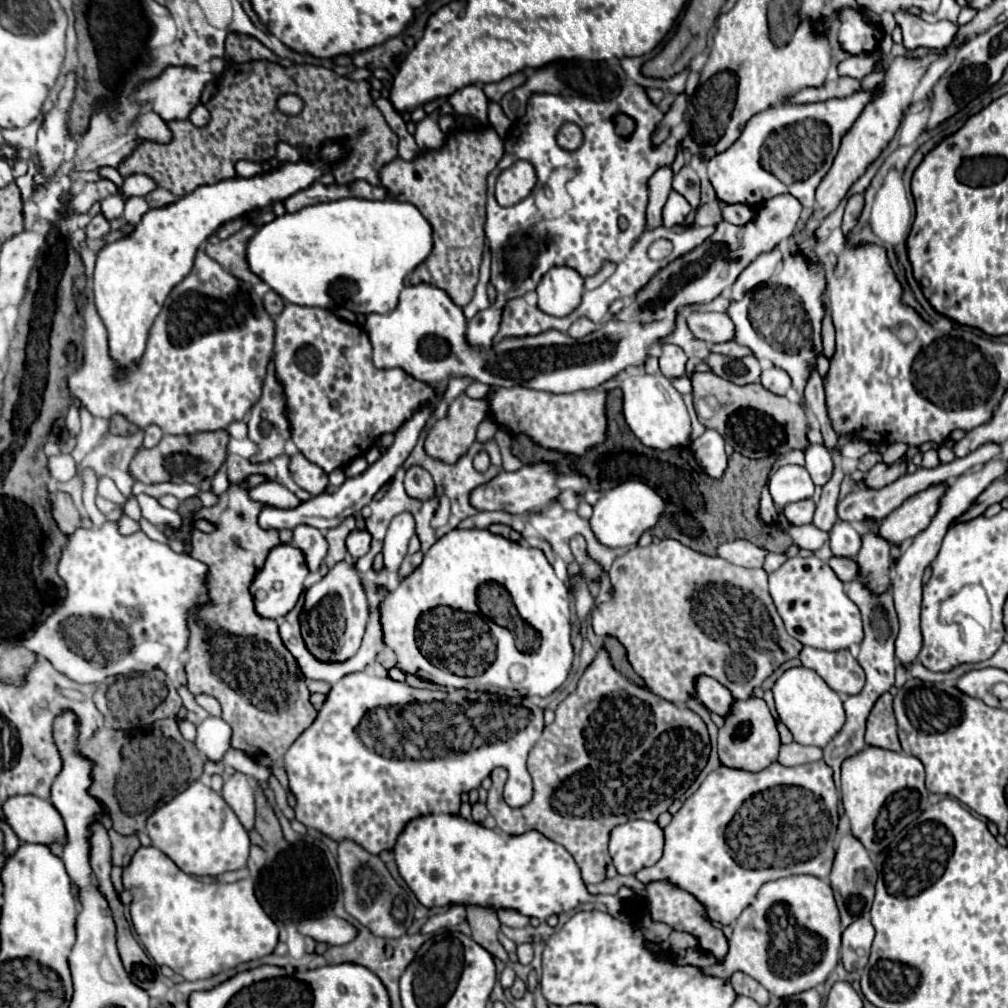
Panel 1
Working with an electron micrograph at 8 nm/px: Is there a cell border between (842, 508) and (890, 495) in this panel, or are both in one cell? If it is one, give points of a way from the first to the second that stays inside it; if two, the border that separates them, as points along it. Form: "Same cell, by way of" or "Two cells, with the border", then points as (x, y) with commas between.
Same cell, by way of (845, 503), (869, 495)

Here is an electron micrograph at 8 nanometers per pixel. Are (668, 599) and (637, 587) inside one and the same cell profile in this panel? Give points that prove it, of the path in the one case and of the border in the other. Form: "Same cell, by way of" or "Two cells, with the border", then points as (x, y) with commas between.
Same cell, by way of (651, 598)

